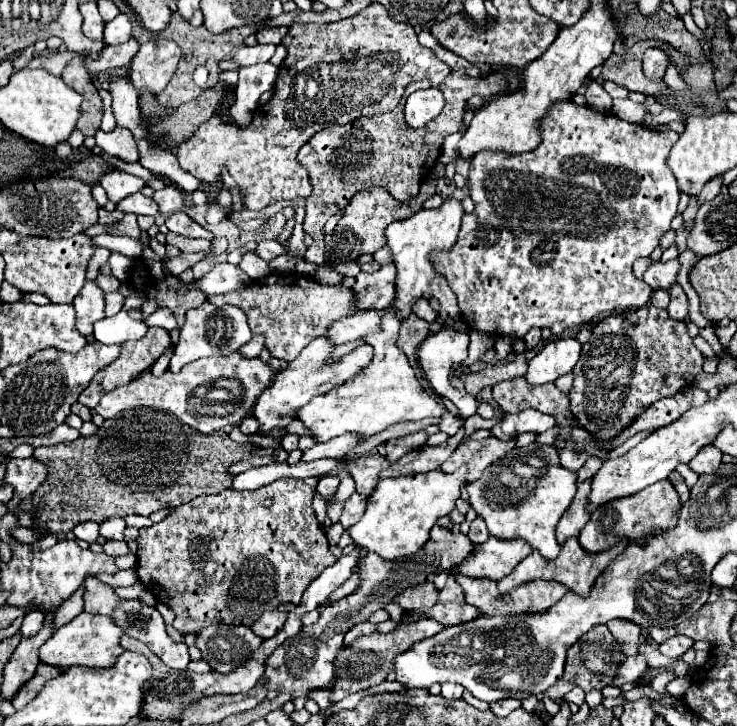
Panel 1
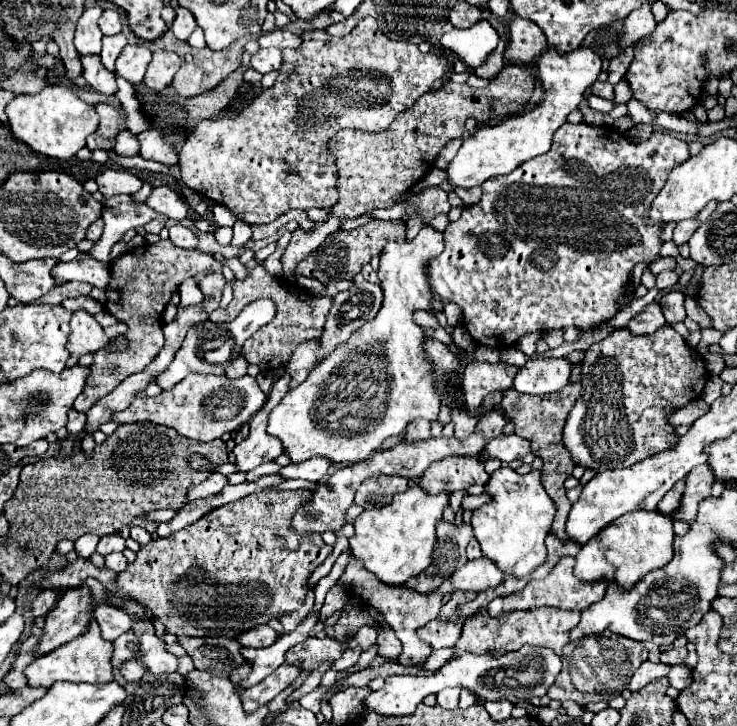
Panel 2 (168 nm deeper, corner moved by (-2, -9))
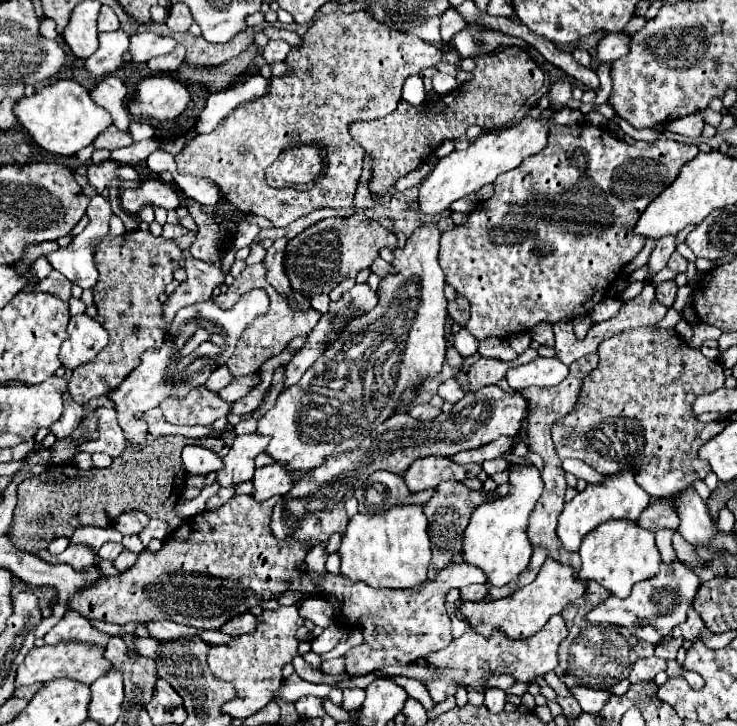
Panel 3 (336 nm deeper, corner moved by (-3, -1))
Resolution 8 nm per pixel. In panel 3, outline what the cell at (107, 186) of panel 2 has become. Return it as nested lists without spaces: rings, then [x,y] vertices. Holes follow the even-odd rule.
[[[113,159],[103,161],[99,165],[89,165],[87,169],[87,179],[89,183],[97,189],[97,193],[101,193],[113,179],[131,179],[131,181],[139,181],[137,171],[131,165],[125,163],[117,163]]]

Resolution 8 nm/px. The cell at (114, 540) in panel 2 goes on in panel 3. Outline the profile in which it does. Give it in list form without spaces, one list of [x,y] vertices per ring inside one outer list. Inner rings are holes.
[[[109,541],[109,543],[105,543],[105,545],[99,549],[97,557],[99,557],[99,559],[113,561],[121,551],[123,551],[123,545],[121,545],[121,543],[113,543],[113,541]]]

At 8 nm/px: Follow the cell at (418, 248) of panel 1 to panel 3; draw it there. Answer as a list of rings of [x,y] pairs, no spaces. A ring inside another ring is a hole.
[[[423,223],[417,231],[407,239],[405,247],[393,249],[391,265],[397,273],[389,273],[379,283],[379,303],[367,315],[359,315],[349,321],[347,329],[339,335],[339,339],[327,347],[327,351],[303,373],[301,381],[287,387],[273,409],[269,409],[259,419],[259,433],[269,435],[271,443],[267,445],[267,453],[285,463],[291,471],[309,471],[323,465],[327,455],[339,455],[353,451],[375,427],[383,425],[395,411],[399,395],[407,389],[421,389],[425,381],[441,375],[445,363],[447,339],[447,299],[443,293],[445,275],[439,265],[439,229],[433,223]]]

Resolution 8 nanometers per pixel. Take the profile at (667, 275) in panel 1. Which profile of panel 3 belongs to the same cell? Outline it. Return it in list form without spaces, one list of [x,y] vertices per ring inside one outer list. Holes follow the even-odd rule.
[[[675,251],[675,253],[671,255],[667,267],[669,267],[671,271],[675,271],[675,273],[683,273],[683,271],[687,271],[687,259],[681,257],[681,255]]]

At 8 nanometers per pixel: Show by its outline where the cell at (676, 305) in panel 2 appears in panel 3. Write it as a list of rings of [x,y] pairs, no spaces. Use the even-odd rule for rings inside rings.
[[[665,281],[665,283],[657,285],[655,293],[657,293],[657,299],[659,299],[665,307],[671,307],[671,305],[675,303],[677,285],[675,281]]]

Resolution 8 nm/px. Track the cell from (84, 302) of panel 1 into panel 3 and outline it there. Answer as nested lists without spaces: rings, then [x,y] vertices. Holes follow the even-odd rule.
[[[75,315],[67,325],[69,337],[61,345],[59,359],[67,369],[75,369],[91,361],[105,345],[107,331],[89,315]]]

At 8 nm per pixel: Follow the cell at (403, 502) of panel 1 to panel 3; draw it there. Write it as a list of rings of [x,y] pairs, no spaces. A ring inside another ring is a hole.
[[[395,505],[377,515],[355,513],[341,539],[341,573],[351,581],[365,581],[371,587],[407,589],[427,579],[431,543],[423,505]]]

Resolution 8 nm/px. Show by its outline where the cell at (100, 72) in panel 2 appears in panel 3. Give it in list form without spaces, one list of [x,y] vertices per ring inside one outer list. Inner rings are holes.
[[[107,75],[103,79],[99,79],[95,83],[95,87],[89,91],[91,99],[107,109],[113,117],[113,123],[127,131],[129,123],[131,123],[131,113],[127,111],[127,89],[123,85],[123,81],[117,75]]]

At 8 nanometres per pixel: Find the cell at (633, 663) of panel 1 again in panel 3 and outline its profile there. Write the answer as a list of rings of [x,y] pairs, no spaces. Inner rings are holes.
[[[649,657],[649,659],[639,659],[635,661],[633,665],[633,671],[629,675],[629,681],[631,683],[637,683],[637,681],[649,681],[649,679],[655,679],[655,675],[659,671],[665,671],[667,667],[667,661],[665,659],[659,659],[659,657]]]

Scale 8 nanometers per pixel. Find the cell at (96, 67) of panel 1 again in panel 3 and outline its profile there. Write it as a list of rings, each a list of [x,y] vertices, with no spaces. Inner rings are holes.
[[[137,33],[131,35],[129,53],[133,61],[147,63],[155,55],[167,55],[171,49],[175,49],[175,45],[177,43],[173,37],[159,37],[155,33]]]

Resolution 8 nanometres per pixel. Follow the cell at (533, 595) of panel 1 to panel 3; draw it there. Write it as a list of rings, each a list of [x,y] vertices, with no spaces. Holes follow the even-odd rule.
[[[553,615],[545,623],[545,627],[539,633],[535,633],[531,639],[507,639],[503,631],[495,631],[491,639],[483,639],[483,635],[479,635],[477,631],[471,631],[469,627],[461,637],[453,639],[447,649],[431,653],[427,657],[435,673],[435,679],[427,685],[427,691],[431,699],[439,703],[455,695],[455,685],[471,685],[481,689],[489,673],[513,675],[517,681],[533,681],[537,675],[545,675],[555,669],[557,647],[565,635],[567,635],[567,627],[561,615]]]

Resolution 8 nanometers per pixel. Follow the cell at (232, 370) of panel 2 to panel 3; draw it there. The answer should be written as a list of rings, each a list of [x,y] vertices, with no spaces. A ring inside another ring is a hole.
[[[221,365],[221,367],[217,367],[217,369],[209,375],[209,379],[207,379],[207,387],[211,387],[211,391],[221,391],[221,389],[227,387],[231,381],[233,381],[231,371],[227,371],[227,367]]]

